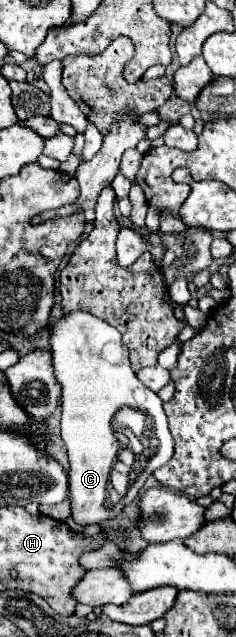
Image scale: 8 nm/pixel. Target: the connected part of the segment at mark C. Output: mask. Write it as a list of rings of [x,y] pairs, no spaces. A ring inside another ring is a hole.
[[[72,312],[66,318],[56,320],[50,330],[50,346],[52,346],[52,364],[58,382],[62,384],[62,440],[68,448],[70,458],[70,510],[72,518],[78,526],[88,524],[104,524],[116,518],[124,506],[134,502],[144,488],[146,478],[158,468],[164,466],[174,452],[174,440],[168,430],[168,420],[162,410],[162,400],[156,392],[144,386],[130,368],[128,348],[122,342],[120,332],[106,324],[100,318],[94,318],[88,312]],[[122,408],[138,410],[144,418],[140,426],[134,422],[124,422],[126,418],[118,418]]]

